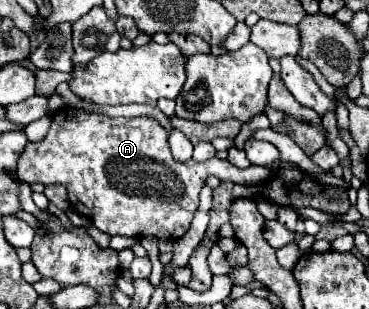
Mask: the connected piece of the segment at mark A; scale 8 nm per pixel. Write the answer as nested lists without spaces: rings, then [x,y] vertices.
[[[72,107],[52,115],[52,125],[42,141],[26,143],[18,159],[18,179],[26,183],[64,185],[74,211],[88,217],[108,235],[180,239],[198,209],[198,195],[210,175],[220,181],[260,185],[272,177],[268,167],[240,169],[228,159],[212,157],[204,163],[178,163],[170,157],[168,131],[152,117],[106,117]]]

